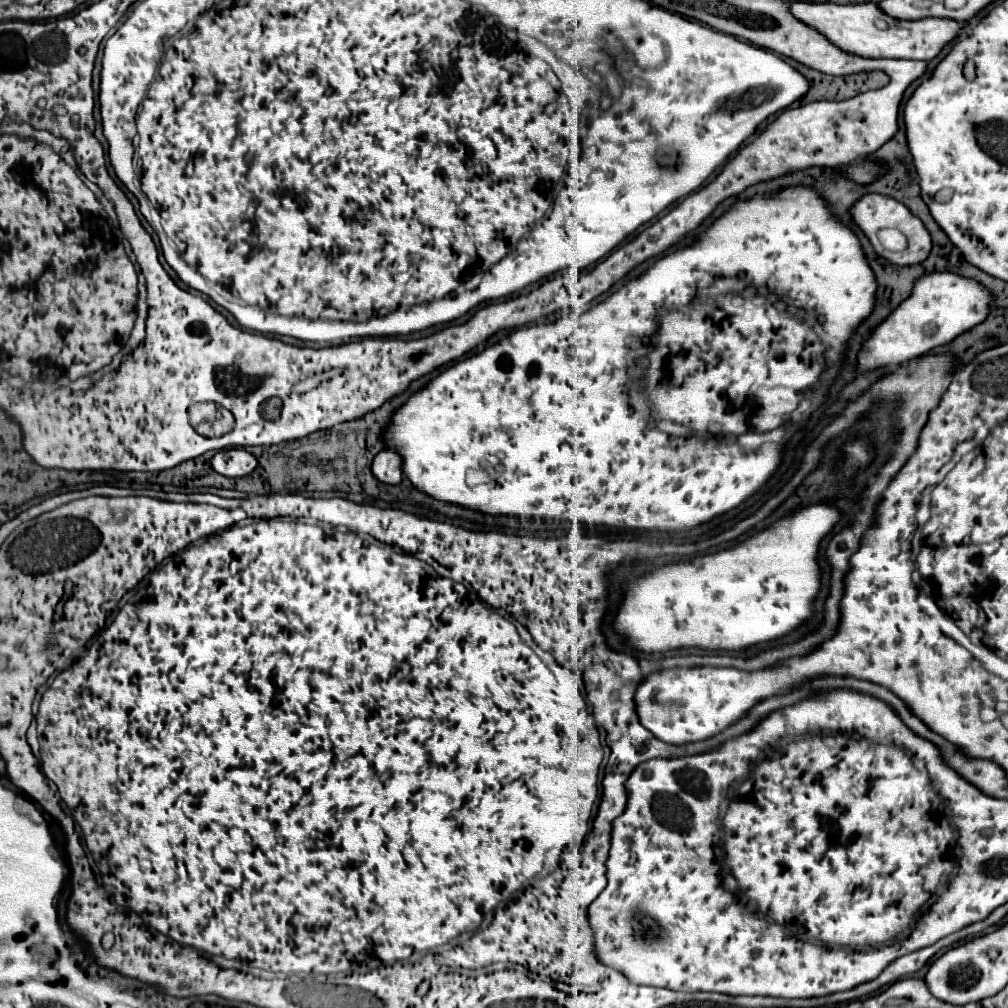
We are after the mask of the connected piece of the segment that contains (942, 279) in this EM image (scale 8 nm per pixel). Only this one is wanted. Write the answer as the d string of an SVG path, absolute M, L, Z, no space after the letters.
M933 272L915 282L913 294L893 310L893 314L881 322L871 338L863 344L857 356L859 370L875 370L881 366L899 366L911 358L917 358L931 348L955 340L965 330L973 328L989 314L989 292L975 280L961 278L951 272Z

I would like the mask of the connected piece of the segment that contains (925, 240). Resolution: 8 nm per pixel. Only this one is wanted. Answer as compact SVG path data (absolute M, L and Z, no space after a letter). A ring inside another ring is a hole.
M867 194L867 196L863 196L863 198L853 206L853 212L851 212L851 214L853 214L853 220L861 226L861 230L863 230L863 232L867 234L867 238L871 240L875 252L877 252L881 258L889 260L891 264L897 264L897 266L913 266L913 264L921 264L921 262L929 256L929 252L931 252L931 236L929 236L929 232L925 230L923 222L921 222L917 216L913 216L913 214L909 212L909 208L903 206L901 202L897 202L897 200L889 198L889 196ZM881 228L897 228L897 230L901 230L901 232L907 236L909 246L907 246L903 252L889 252L889 250L885 250L885 248L881 246L879 238L877 238L877 232L879 232Z

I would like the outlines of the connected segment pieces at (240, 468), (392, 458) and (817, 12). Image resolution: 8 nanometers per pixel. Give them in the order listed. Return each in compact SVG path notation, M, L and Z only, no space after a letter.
M231 448L231 450L221 450L213 456L211 460L211 466L215 472L227 476L227 478L243 478L243 476L249 476L257 466L257 458L245 450L237 450L237 448Z
M381 450L373 460L373 476L383 484L401 484L401 458L393 450Z
M791 2L789 10L797 20L817 28L831 44L837 44L843 52L853 52L865 58L901 58L901 60L933 60L947 42L957 36L961 28L955 20L945 18L925 18L925 20L893 20L883 14L873 2L869 4L809 4L809 2Z

